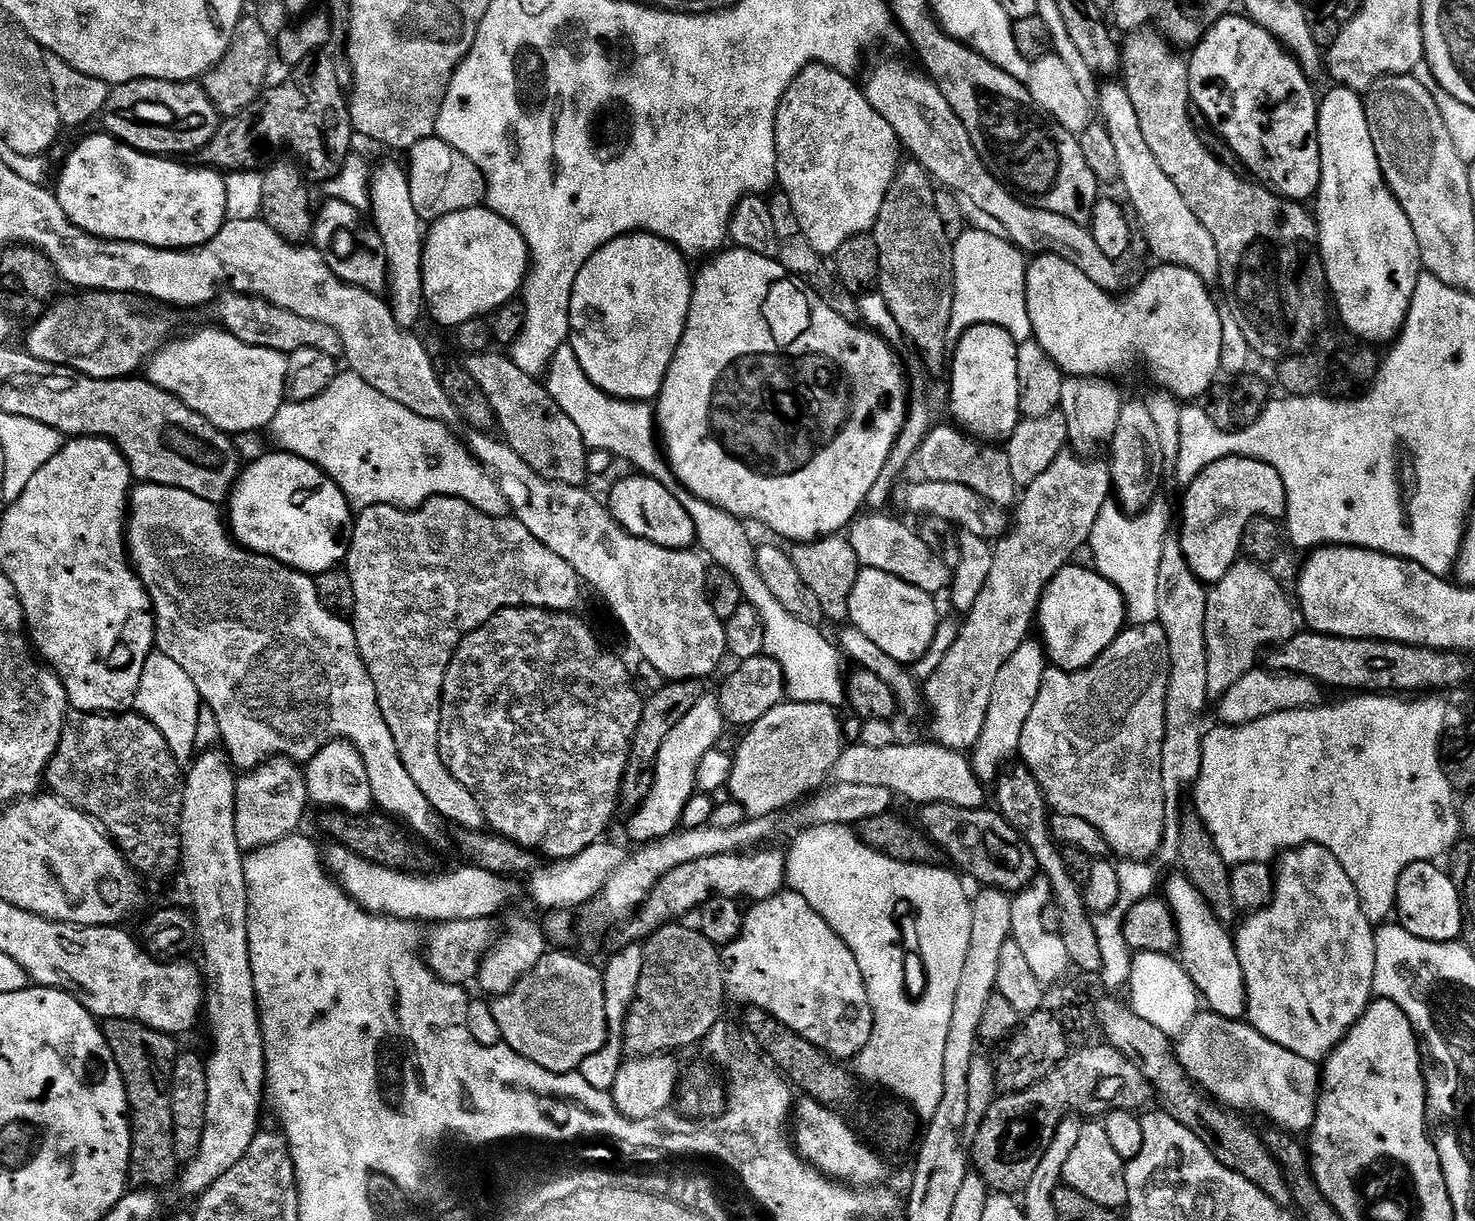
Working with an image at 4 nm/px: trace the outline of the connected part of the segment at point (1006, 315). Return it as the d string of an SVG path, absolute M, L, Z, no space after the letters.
M968 230L964 234L963 232L955 239L955 260L956 260L956 278L958 283L958 298L953 308L953 323L960 328L967 328L977 323L996 323L1002 325L1002 327L1010 330L1013 335L1030 336L1033 331L1032 316L1031 316L1031 299L1028 294L1028 270L1030 265L1029 257L1026 258L1024 251L1017 243L1004 237L1003 235L996 235L988 230Z

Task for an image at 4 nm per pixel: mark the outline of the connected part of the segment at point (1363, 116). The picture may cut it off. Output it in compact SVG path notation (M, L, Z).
M1334 86L1320 102L1320 143L1324 153L1324 179L1318 193L1320 200L1320 216L1318 212L1318 239L1320 241L1320 254L1325 266L1328 288L1331 299L1341 325L1347 328L1352 336L1361 336L1361 341L1371 342L1376 346L1383 346L1387 340L1395 341L1404 330L1408 322L1408 312L1412 309L1412 303L1416 299L1416 286L1420 283L1422 265L1420 260L1420 246L1415 236L1414 228L1411 226L1410 218L1403 210L1401 201L1395 196L1392 197L1390 189L1384 185L1384 172L1380 169L1380 156L1378 151L1378 140L1374 135L1373 125L1370 123L1370 112L1368 106L1363 102L1364 98L1354 90L1343 86Z

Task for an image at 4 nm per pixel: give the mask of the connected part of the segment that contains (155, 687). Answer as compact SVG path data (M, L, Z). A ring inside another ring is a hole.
M155 651L149 656L144 670L141 688L139 689L137 711L145 719L151 720L161 732L161 737L169 743L174 750L184 750L193 746L198 732L198 714L202 708L202 692L199 685L195 684L193 678L170 656Z

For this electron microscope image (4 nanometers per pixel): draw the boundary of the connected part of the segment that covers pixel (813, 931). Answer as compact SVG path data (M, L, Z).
M785 890L751 907L747 909L742 934L722 952L725 961L732 960L732 970L730 966L726 976L727 987L736 991L742 1003L760 1009L837 1061L851 1061L870 1042L871 1032L876 1027L868 983L852 947L812 909L811 900L798 892Z

